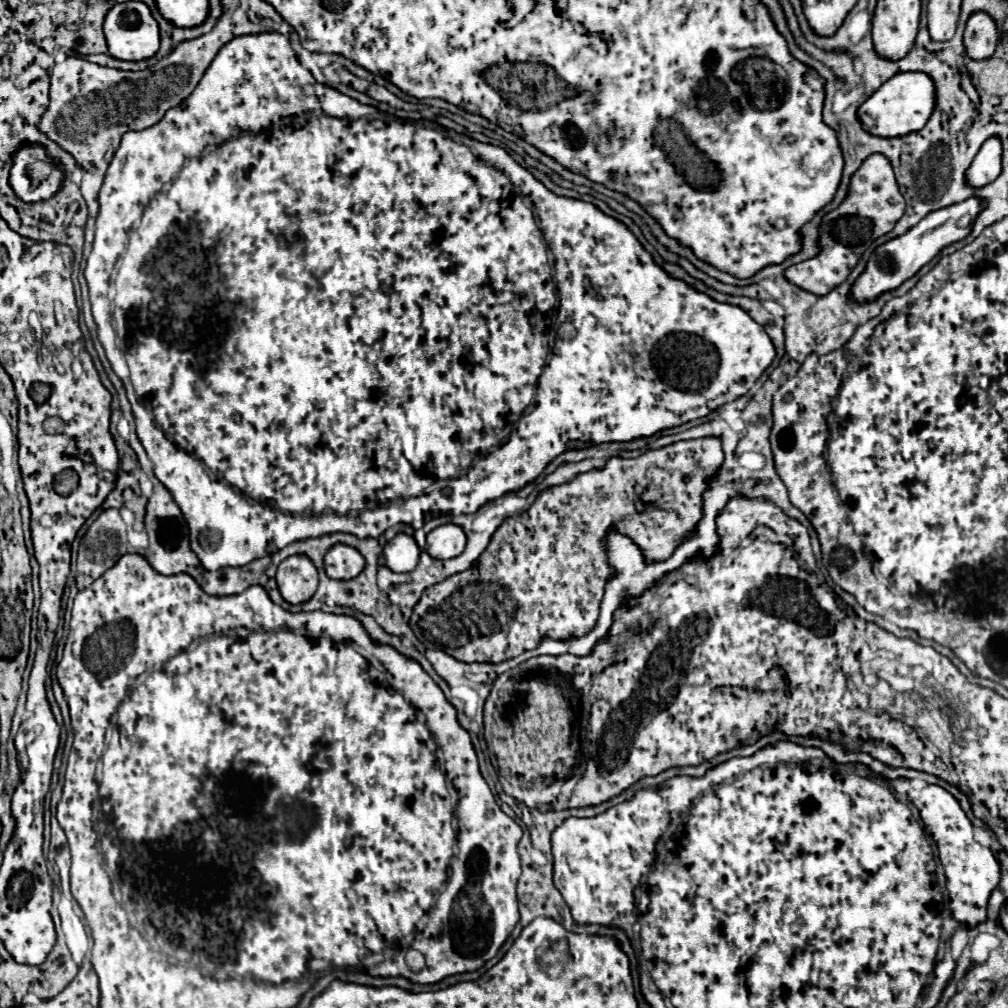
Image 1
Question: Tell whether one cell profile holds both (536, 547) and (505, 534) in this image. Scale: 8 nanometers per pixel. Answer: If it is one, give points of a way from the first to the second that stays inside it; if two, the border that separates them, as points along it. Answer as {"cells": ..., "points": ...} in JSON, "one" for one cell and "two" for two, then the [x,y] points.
{"cells":"one","points":[[521,538]]}

